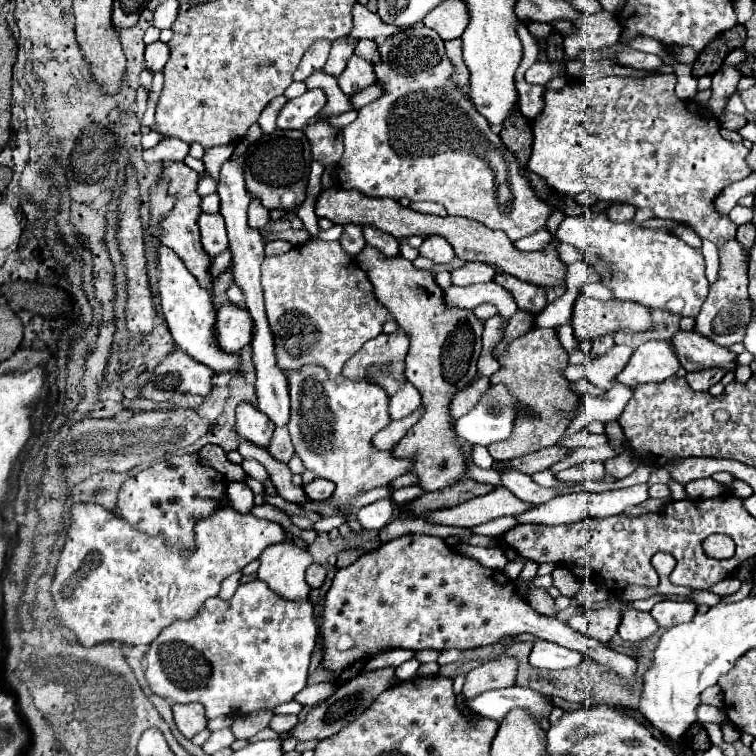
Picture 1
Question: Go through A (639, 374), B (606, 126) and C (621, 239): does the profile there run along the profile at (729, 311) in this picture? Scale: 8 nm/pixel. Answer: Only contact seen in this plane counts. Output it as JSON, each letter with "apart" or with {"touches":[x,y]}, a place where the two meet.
{"A":"apart","B":{"touches":[726,242]},"C":{"touches":[704,301]}}

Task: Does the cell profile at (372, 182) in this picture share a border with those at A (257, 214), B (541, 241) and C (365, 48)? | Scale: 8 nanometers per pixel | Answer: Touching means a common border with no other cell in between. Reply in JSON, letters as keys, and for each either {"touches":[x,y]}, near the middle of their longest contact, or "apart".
{"A":"apart","B":{"touches":[530,234]},"C":{"touches":[377,52]}}

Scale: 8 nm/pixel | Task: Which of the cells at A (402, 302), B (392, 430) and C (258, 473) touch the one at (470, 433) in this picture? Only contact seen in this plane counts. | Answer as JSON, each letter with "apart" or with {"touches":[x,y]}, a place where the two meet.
{"A":{"touches":[455,430]},"B":"apart","C":"apart"}

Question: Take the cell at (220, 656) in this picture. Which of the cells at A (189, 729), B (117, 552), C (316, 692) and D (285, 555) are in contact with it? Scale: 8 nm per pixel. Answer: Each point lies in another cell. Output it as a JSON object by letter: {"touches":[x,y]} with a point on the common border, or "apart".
{"A":{"touches":[201,706]},"B":{"touches":[183,619]},"C":{"touches":[299,691]},"D":{"touches":[280,595]}}

